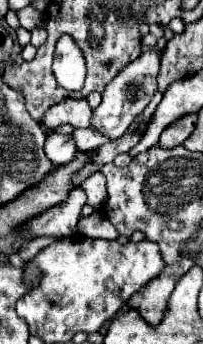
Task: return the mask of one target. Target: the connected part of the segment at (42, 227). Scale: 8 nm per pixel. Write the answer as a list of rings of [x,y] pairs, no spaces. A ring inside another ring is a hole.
[[[73,189],[69,199],[63,201],[57,207],[51,207],[49,211],[41,213],[39,217],[33,217],[31,221],[23,223],[21,237],[23,239],[35,239],[35,237],[71,237],[77,233],[77,221],[81,217],[81,209],[85,205],[85,193],[83,189]]]

